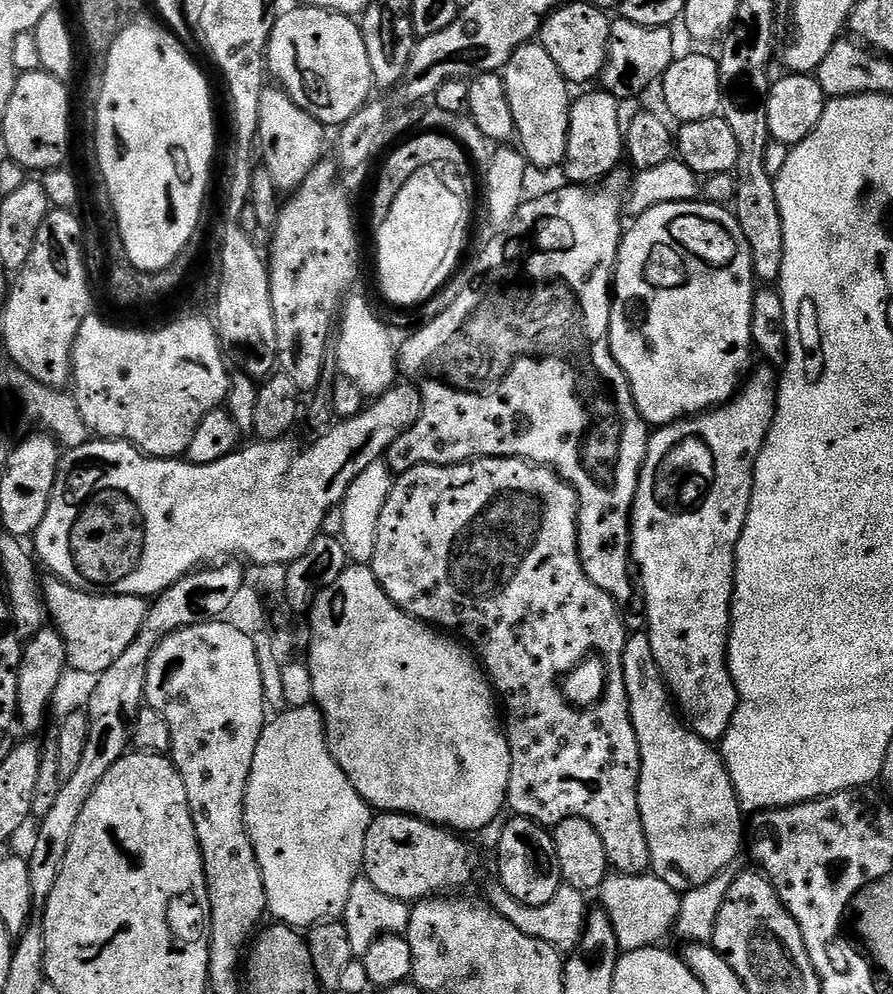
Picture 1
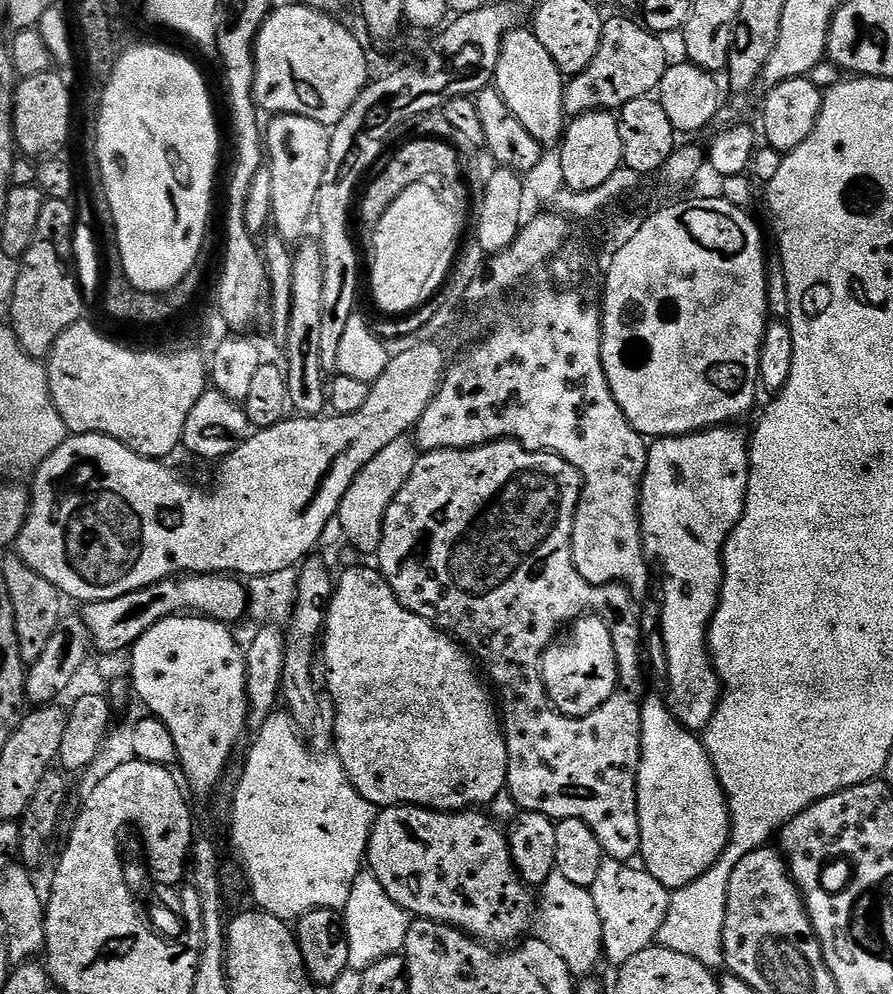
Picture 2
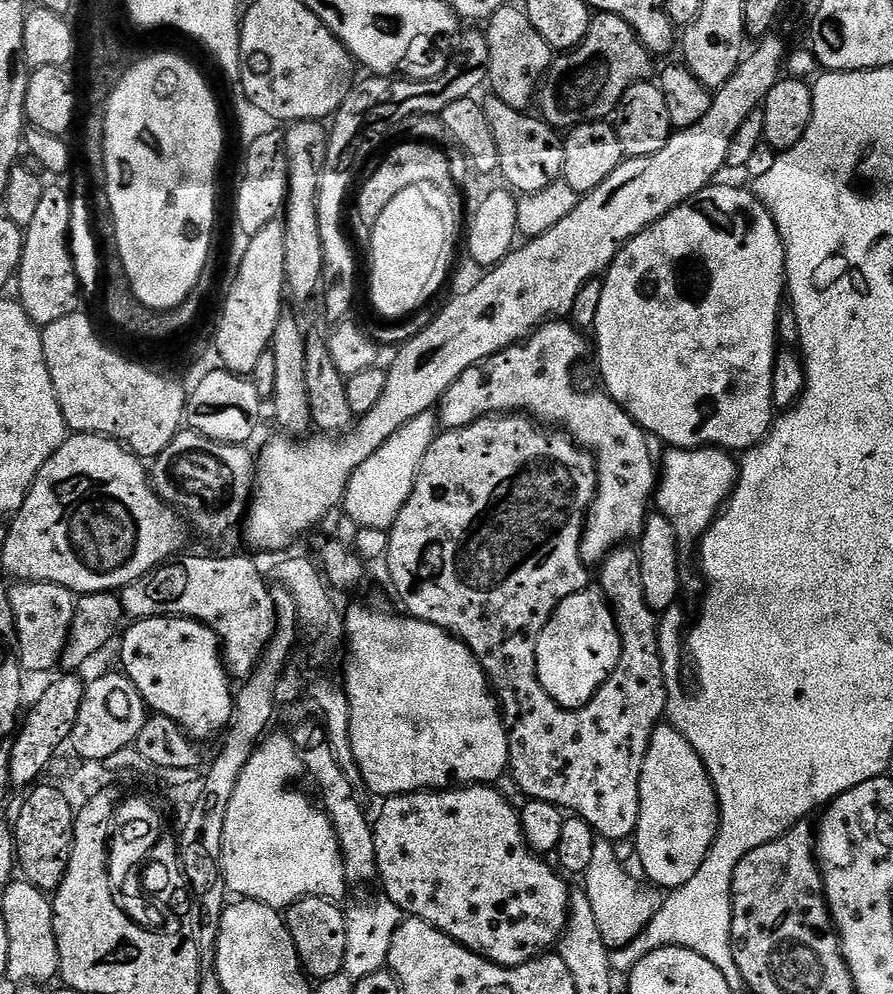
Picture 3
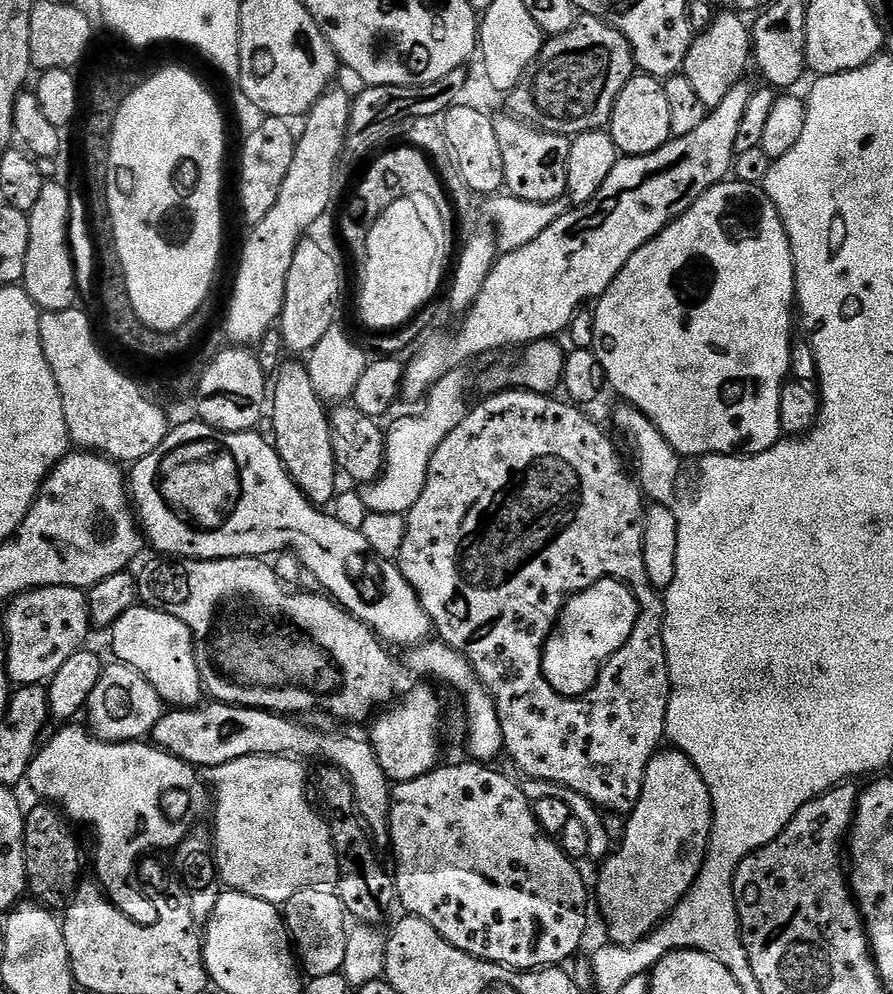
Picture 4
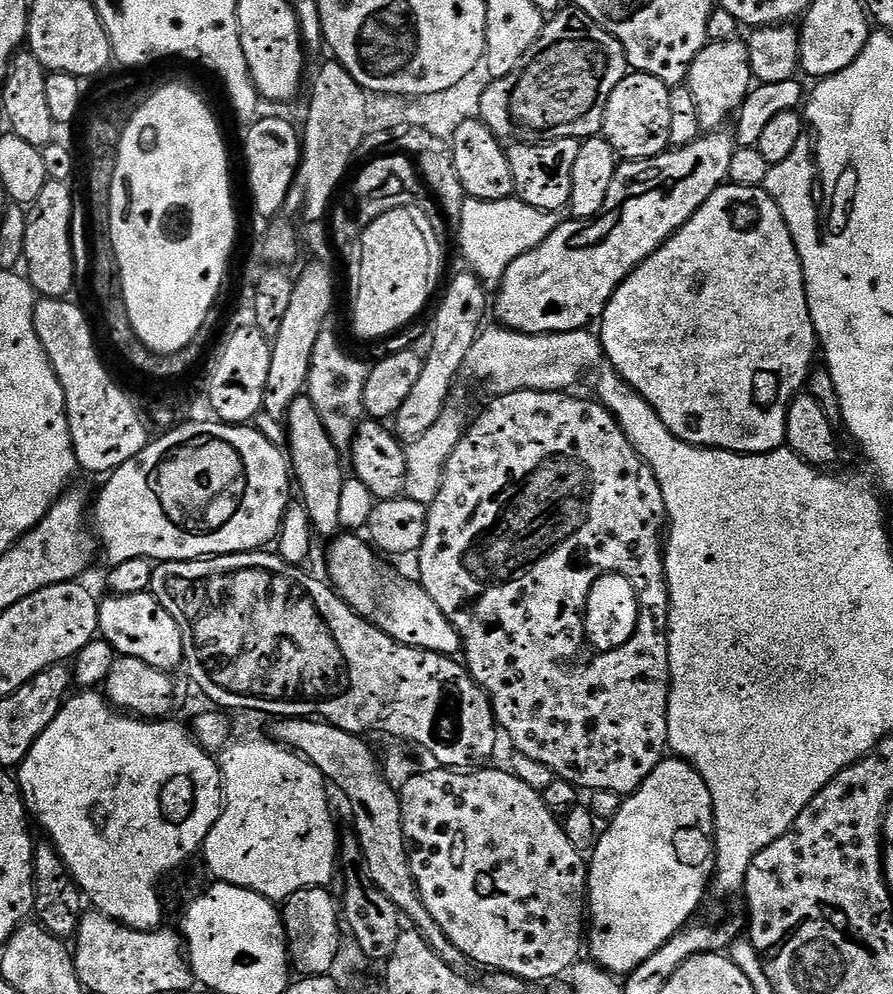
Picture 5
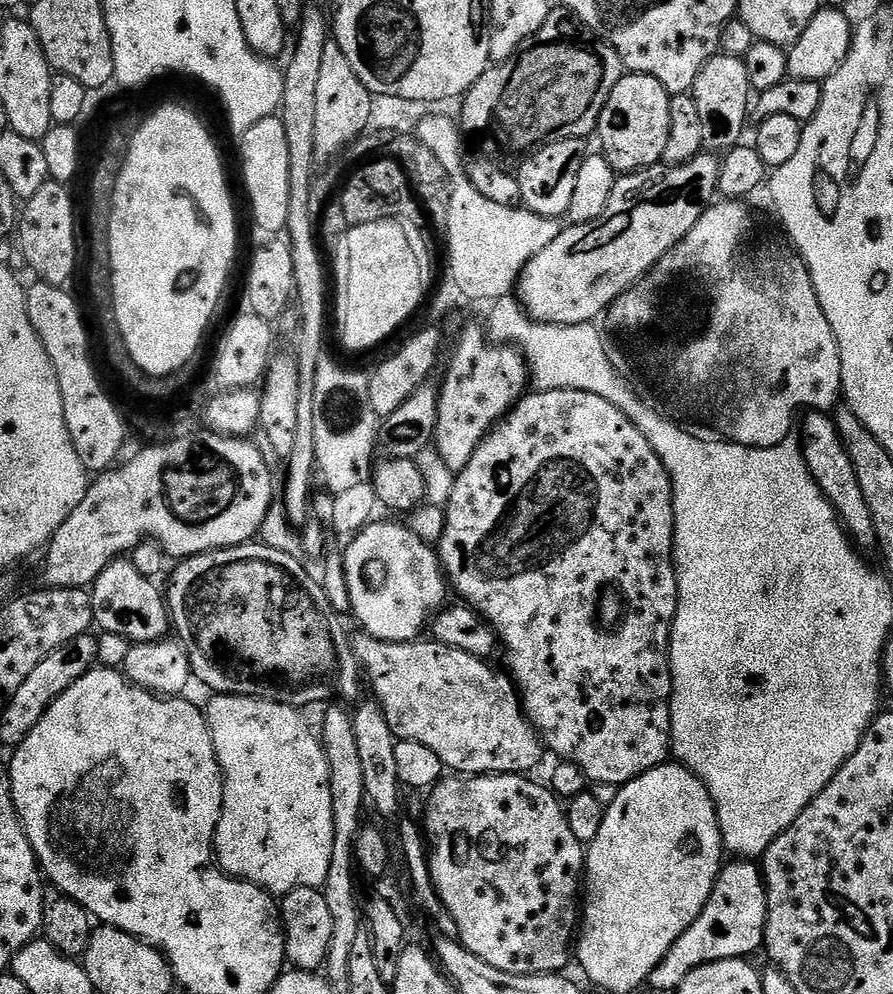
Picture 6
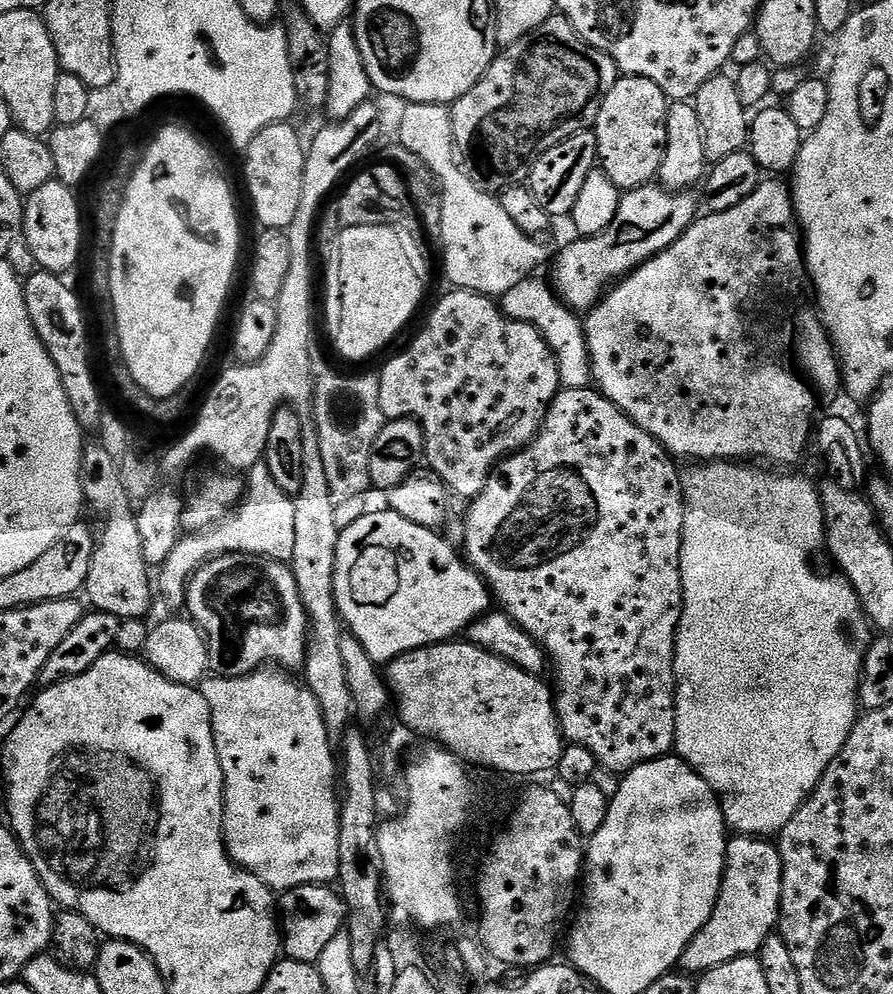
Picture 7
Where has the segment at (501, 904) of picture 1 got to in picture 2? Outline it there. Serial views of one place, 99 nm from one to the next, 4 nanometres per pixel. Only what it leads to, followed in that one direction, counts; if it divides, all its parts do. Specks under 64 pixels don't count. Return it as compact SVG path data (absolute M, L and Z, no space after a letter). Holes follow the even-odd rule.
M558 871L552 872L548 881L539 889L534 936L546 942L546 946L551 946L576 978L591 977L595 973L592 971L605 959L601 915L594 904L591 888L569 882Z

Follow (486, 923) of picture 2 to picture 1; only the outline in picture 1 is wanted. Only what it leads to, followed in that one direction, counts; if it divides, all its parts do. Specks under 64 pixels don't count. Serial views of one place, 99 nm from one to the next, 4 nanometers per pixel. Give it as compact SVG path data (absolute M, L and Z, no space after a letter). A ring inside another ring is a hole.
M386 812L377 815L366 834L364 847L363 875L367 876L382 894L390 894L390 898L398 898L405 902L419 902L437 894L456 894L459 888L464 888L476 876L476 852L467 844L463 835L447 828L440 828L420 820L416 816L404 816L401 812Z

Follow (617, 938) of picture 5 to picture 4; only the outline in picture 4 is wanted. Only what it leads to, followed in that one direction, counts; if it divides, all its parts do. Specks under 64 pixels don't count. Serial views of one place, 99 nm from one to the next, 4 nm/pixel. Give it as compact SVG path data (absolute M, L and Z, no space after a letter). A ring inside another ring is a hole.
M657 751L648 764L642 794L635 810L627 817L625 836L615 851L599 865L600 881L596 888L594 884L594 896L600 899L600 908L608 919L607 939L613 944L638 942L642 930L651 930L664 921L698 878L708 853L708 839L712 833L712 799L706 782L686 753L664 751Z

